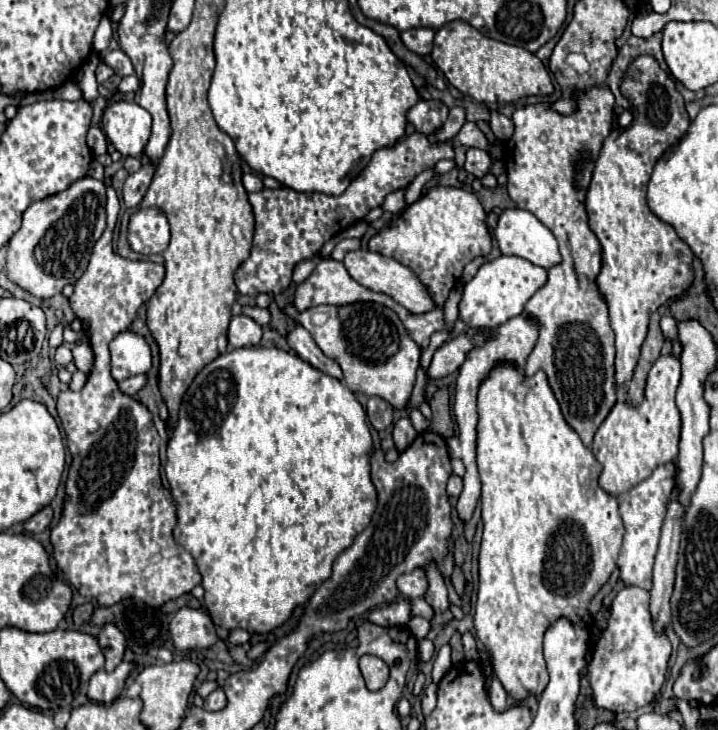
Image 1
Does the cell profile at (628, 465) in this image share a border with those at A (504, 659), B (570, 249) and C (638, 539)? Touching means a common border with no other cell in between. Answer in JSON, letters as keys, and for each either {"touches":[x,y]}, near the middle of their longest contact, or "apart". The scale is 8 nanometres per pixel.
{"A":{"touches":[599,474]},"B":{"touches":[602,422]},"C":{"touches":[645,478]}}

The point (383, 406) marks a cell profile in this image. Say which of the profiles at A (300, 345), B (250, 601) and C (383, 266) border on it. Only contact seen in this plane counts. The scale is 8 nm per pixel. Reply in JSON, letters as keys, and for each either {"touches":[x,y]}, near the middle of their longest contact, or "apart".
{"A":"apart","B":{"touches":[366,413]},"C":"apart"}

